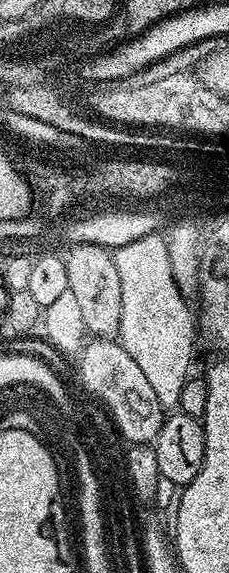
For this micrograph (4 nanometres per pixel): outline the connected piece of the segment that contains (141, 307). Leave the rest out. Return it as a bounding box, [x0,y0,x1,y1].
[113,234,195,407]

